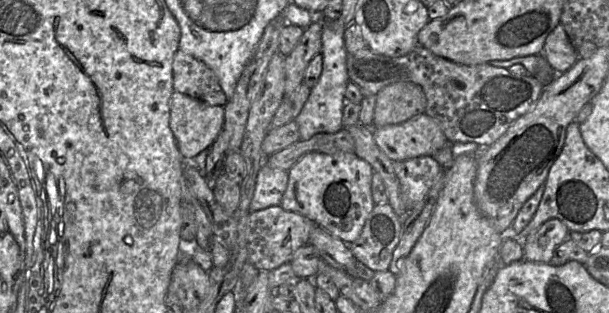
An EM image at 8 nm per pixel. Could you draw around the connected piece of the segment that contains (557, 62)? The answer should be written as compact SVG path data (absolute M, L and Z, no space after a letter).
M558 24L547 36L542 55L558 74L568 71L579 59L561 24Z

